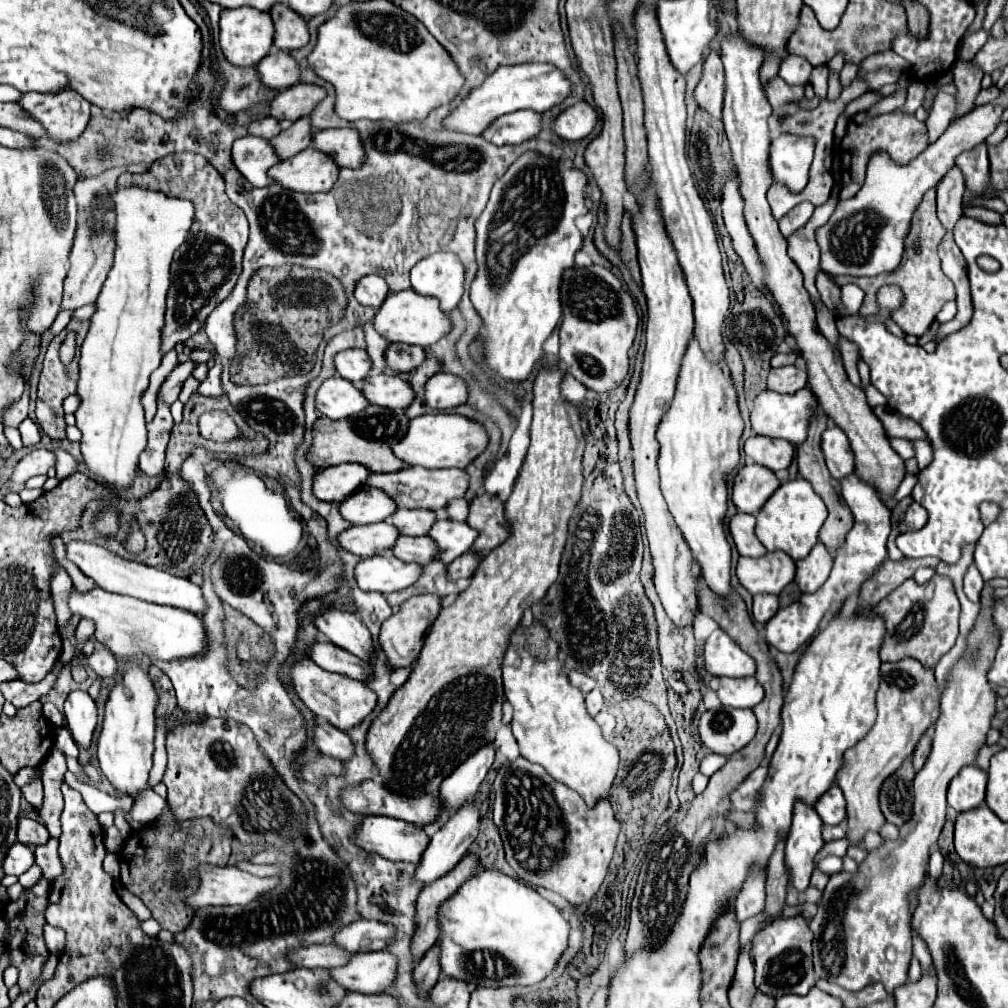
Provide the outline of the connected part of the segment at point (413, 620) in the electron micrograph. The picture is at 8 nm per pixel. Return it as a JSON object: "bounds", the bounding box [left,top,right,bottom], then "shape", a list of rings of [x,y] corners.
{"bounds":[380,595,440,669],"shape":[[[418,595],[418,597],[410,597],[408,601],[404,601],[398,609],[398,613],[390,615],[380,629],[380,649],[386,655],[386,663],[390,669],[402,669],[402,667],[410,667],[420,653],[420,647],[424,643],[424,637],[430,629],[430,625],[434,623],[434,619],[440,613],[440,601],[436,595]]]}

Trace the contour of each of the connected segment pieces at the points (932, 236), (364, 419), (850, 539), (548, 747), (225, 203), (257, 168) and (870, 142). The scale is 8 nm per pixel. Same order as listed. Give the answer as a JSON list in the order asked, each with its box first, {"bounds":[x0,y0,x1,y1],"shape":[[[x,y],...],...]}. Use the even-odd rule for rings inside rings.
[{"bounds":[836,191,956,337],"shape":[[[934,191],[934,205],[926,205],[926,221],[912,221],[910,235],[906,237],[906,261],[902,261],[902,265],[898,269],[894,269],[892,273],[886,273],[886,275],[866,277],[862,281],[852,279],[852,277],[840,277],[836,281],[840,285],[854,281],[858,287],[864,289],[866,297],[864,297],[864,303],[860,307],[860,315],[876,315],[880,311],[880,305],[878,305],[878,299],[876,299],[878,289],[882,285],[898,285],[904,293],[904,301],[902,301],[902,305],[898,307],[896,313],[890,313],[890,317],[900,325],[900,329],[906,335],[922,337],[930,329],[930,325],[934,323],[936,313],[942,309],[942,305],[956,297],[954,285],[942,273],[940,259],[938,259],[938,253],[936,253],[936,247],[942,241],[942,237],[944,237],[944,227],[936,217],[936,191]]]},{"bounds":[306,405,408,473],"shape":[[[368,405],[366,411],[350,417],[332,421],[326,417],[316,419],[312,435],[314,443],[310,445],[310,451],[306,453],[306,459],[316,469],[326,469],[330,465],[340,463],[362,463],[374,473],[390,473],[404,467],[404,463],[392,453],[392,445],[398,443],[408,429],[408,419],[404,415],[404,409],[386,409],[378,405]]]},{"bounds":[766,473,890,653],"shape":[[[856,473],[846,475],[840,479],[840,493],[848,507],[854,513],[854,527],[846,535],[846,543],[836,551],[834,567],[826,583],[812,595],[802,595],[796,603],[780,609],[766,625],[766,643],[776,647],[782,653],[794,653],[802,645],[806,645],[820,629],[824,617],[836,615],[836,611],[844,605],[844,601],[862,589],[862,585],[874,577],[874,573],[882,567],[888,559],[888,537],[890,537],[890,509],[878,499],[874,487],[860,479]]]},{"bounds":[502,619,618,805],"shape":[[[538,619],[530,627],[522,623],[512,631],[502,657],[504,693],[512,703],[512,733],[520,745],[520,755],[542,765],[556,781],[574,789],[586,805],[608,797],[608,789],[618,771],[618,749],[604,741],[600,727],[584,707],[584,695],[562,675],[564,663],[558,659],[558,643],[550,639]]]},{"bounds":[118,153,248,353],"shape":[[[196,153],[166,155],[162,161],[158,159],[158,163],[152,163],[142,175],[122,173],[118,177],[118,185],[126,183],[136,183],[144,189],[156,189],[170,197],[190,199],[196,207],[196,221],[172,263],[172,287],[168,291],[166,325],[162,329],[162,351],[168,353],[176,343],[184,343],[188,337],[192,337],[204,325],[208,315],[234,289],[234,283],[242,271],[242,251],[248,241],[248,221],[244,211],[228,199],[222,175],[202,155]]]},{"bounds":[232,135,278,187],"shape":[[[248,135],[248,137],[234,141],[232,161],[238,167],[238,171],[254,187],[266,187],[272,183],[272,179],[268,177],[268,169],[274,163],[278,163],[278,157],[274,155],[274,151],[266,139]]]},{"bounds":[840,109,928,201],"shape":[[[900,109],[894,113],[888,113],[888,115],[880,115],[880,117],[868,117],[866,113],[854,115],[848,121],[848,131],[842,139],[842,151],[844,151],[844,155],[850,155],[850,165],[846,169],[848,183],[842,185],[840,199],[846,201],[860,191],[860,187],[864,185],[864,171],[868,165],[868,159],[876,151],[886,151],[898,165],[907,165],[912,159],[916,159],[916,155],[920,155],[926,147],[928,147],[926,125],[920,123],[914,115],[906,115]]]}]

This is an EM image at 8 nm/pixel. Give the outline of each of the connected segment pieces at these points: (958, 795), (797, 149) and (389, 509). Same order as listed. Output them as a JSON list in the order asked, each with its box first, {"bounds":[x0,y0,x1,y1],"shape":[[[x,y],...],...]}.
[{"bounds":[948,765,986,811],"shape":[[[976,765],[964,767],[948,787],[948,805],[956,811],[970,811],[984,801],[986,771]]]},{"bounds":[770,135,814,193],"shape":[[[780,135],[770,145],[772,181],[784,185],[790,193],[800,193],[808,185],[814,139]]]},{"bounds":[340,487,396,525],"shape":[[[362,487],[340,503],[340,515],[352,525],[386,521],[396,511],[394,501],[378,489]]]}]

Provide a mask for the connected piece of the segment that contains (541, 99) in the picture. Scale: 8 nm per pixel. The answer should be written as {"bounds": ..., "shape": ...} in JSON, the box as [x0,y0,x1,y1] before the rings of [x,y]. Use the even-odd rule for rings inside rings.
{"bounds":[442,63,570,135],"shape":[[[522,63],[522,65],[510,65],[510,67],[498,67],[480,87],[474,87],[462,103],[446,117],[442,119],[442,127],[446,131],[454,133],[468,133],[468,135],[480,135],[496,117],[514,113],[520,109],[532,109],[532,111],[546,111],[558,103],[564,101],[564,97],[570,93],[570,81],[564,77],[562,71],[558,71],[554,65],[548,63]]]}

